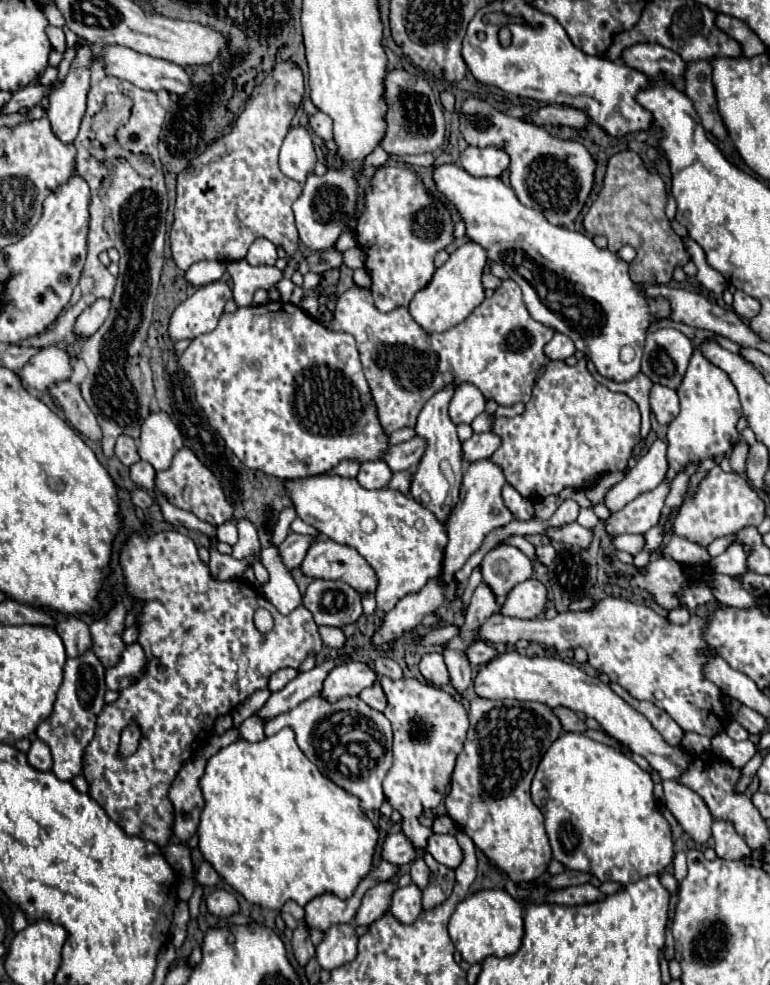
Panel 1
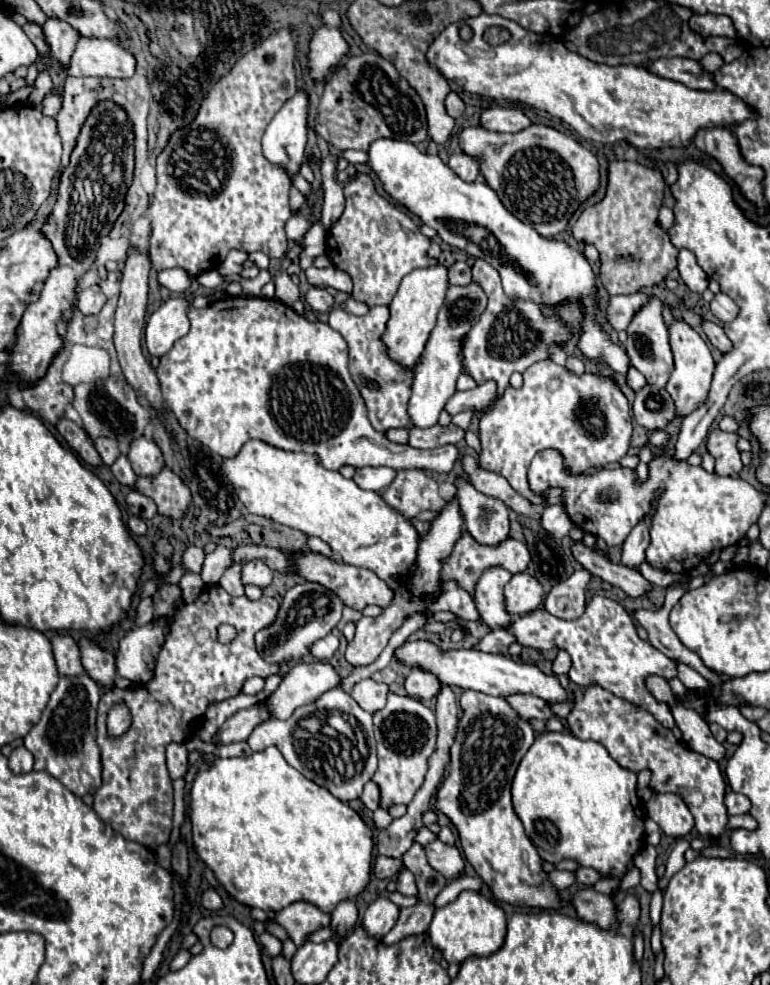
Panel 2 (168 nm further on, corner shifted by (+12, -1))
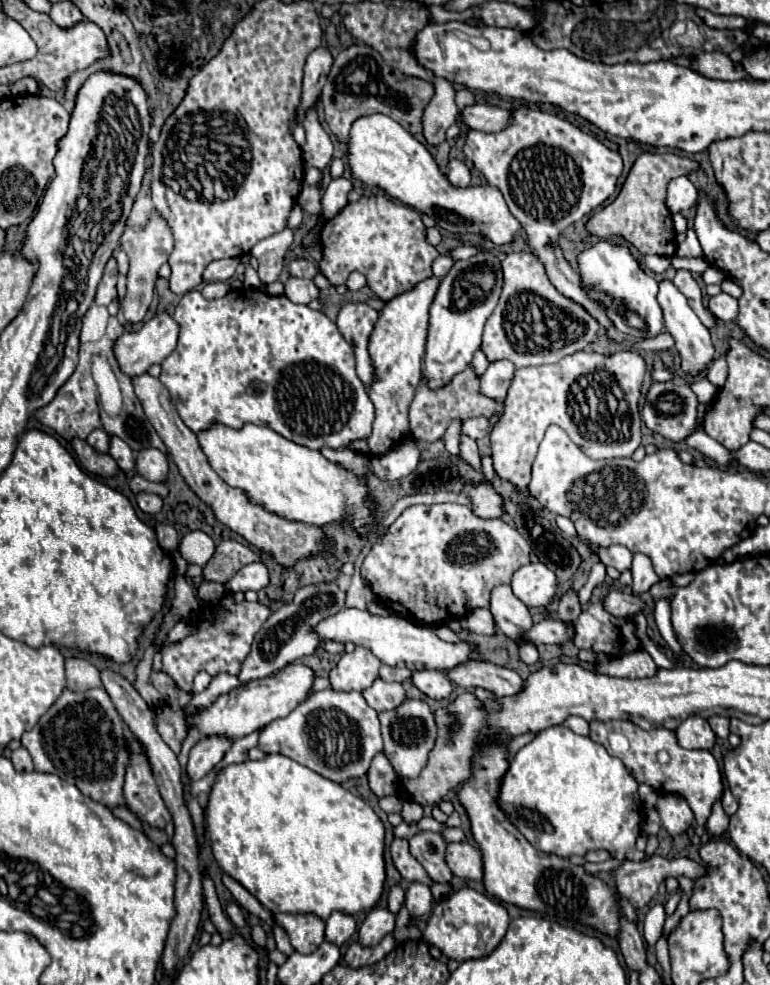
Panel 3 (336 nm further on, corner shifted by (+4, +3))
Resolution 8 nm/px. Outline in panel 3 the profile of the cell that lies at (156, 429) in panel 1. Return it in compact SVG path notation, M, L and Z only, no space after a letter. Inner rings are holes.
M142 449L136 457L136 473L148 481L164 483L168 477L168 459L158 449Z

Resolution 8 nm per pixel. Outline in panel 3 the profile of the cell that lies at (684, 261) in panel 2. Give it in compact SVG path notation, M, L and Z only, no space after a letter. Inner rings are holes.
M708 267L706 271L704 271L704 281L706 281L706 285L710 285L710 283L716 283L716 285L720 285L724 279L726 279L726 273L722 271L722 269L718 269L718 267Z

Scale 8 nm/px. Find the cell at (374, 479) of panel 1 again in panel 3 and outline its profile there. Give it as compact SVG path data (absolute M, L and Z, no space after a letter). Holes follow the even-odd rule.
M408 439L400 445L396 445L396 449L390 449L388 453L374 457L372 459L372 471L378 479L402 479L408 473L412 473L416 469L420 461L420 449L418 449L418 441L416 439Z

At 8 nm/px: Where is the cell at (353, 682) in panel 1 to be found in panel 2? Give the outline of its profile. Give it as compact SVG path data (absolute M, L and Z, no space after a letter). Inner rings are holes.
M298 663L282 677L280 687L266 697L272 717L288 719L298 707L316 701L322 693L340 687L340 673L330 663Z

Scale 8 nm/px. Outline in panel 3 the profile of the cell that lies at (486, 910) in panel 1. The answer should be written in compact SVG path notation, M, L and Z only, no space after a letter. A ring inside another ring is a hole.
M464 887L434 905L434 911L424 929L424 941L438 947L448 959L454 959L458 963L468 959L482 959L492 953L492 949L496 949L496 945L502 941L508 923L510 917L502 903L470 887Z

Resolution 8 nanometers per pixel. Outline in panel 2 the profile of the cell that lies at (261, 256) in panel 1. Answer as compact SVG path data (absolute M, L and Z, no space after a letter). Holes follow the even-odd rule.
M232 249L228 253L228 257L224 259L224 263L218 267L220 275L234 275L234 273L242 273L244 263L248 261L248 251L242 249Z

